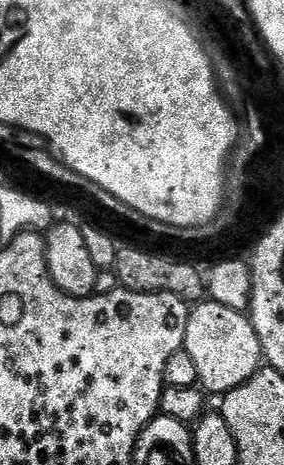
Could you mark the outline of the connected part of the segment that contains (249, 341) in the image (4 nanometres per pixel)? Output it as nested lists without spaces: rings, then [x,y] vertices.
[[[212,301],[198,302],[190,310],[183,349],[199,372],[197,382],[201,390],[210,396],[224,397],[228,391],[243,385],[263,366],[261,346],[253,328],[253,320],[244,311],[227,309],[227,305]]]

